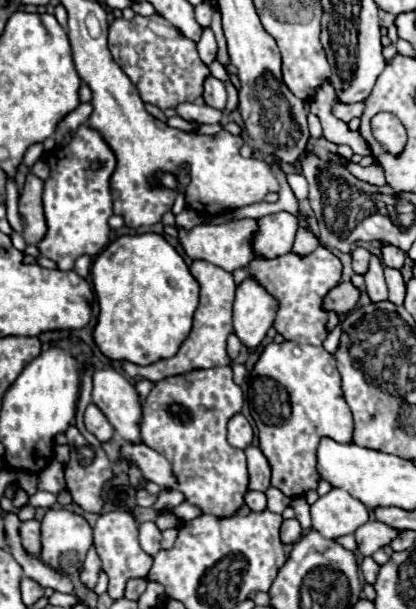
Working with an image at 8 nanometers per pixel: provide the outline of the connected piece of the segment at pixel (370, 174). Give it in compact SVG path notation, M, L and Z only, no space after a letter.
M344 160L344 166L346 166L346 170L350 170L350 174L354 174L362 182L370 182L374 186L384 186L386 184L384 172L376 162L372 166L368 166L368 168L362 168L360 164L356 164L352 160Z

